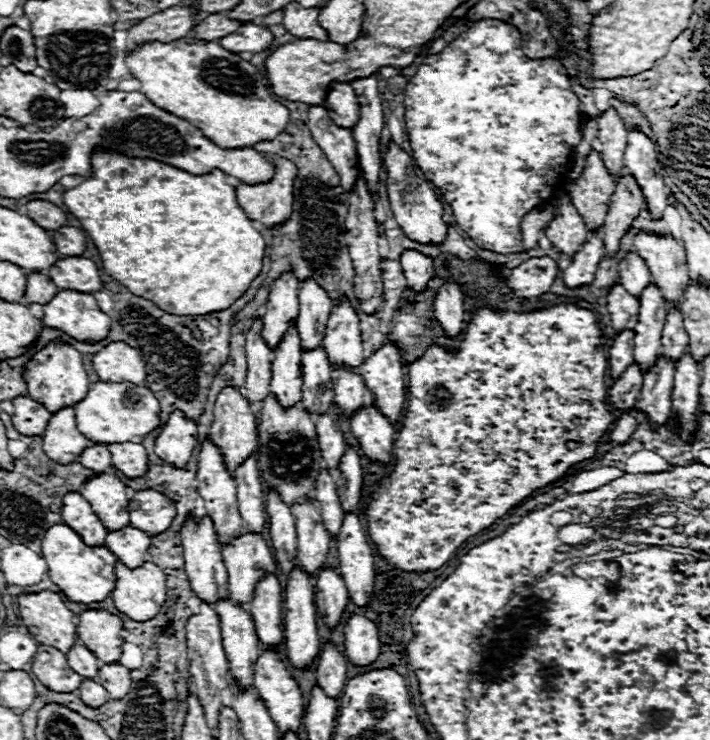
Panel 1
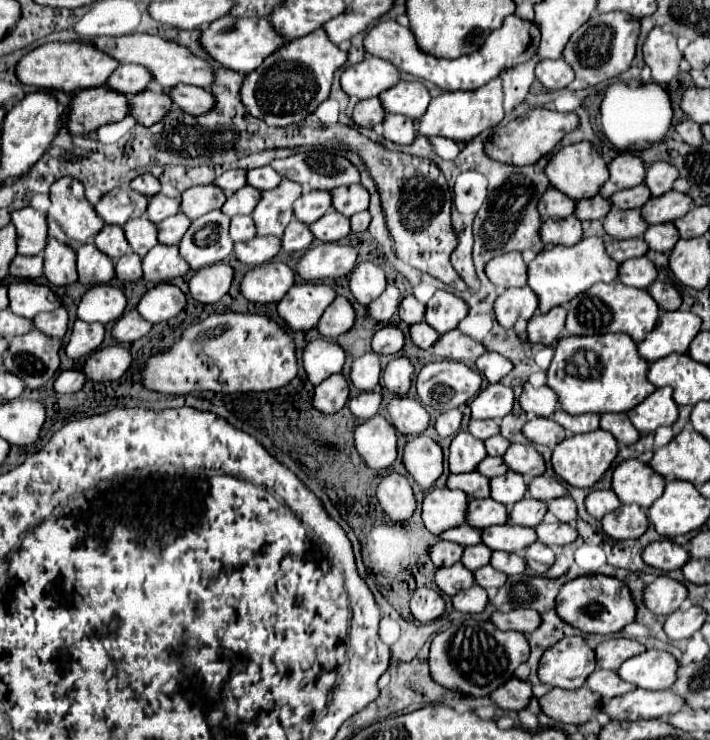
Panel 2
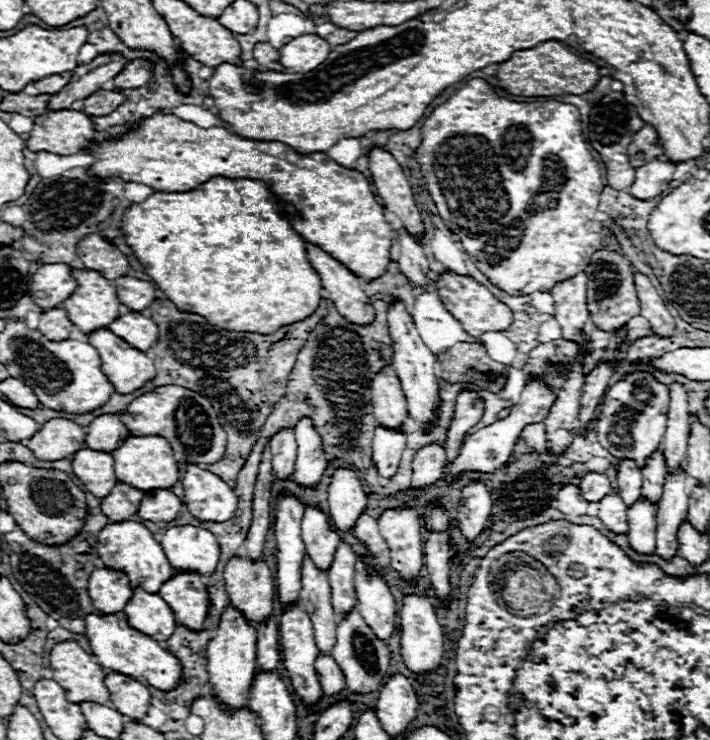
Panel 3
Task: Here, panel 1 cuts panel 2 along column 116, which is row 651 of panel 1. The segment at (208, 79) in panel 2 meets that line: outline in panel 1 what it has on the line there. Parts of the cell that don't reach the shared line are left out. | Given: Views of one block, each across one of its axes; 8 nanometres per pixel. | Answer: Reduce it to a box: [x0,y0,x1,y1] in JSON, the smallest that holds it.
[32,644,80,692]

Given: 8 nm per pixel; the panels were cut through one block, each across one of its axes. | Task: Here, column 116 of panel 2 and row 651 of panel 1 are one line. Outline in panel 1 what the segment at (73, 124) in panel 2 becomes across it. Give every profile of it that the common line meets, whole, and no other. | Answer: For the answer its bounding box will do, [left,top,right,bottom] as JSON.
[78,610,122,662]

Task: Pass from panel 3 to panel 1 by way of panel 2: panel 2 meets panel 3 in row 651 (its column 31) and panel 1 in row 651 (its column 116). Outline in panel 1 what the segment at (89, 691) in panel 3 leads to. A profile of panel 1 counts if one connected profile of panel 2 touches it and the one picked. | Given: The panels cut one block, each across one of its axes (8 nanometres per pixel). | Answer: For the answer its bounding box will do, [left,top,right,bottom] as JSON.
[18,590,78,654]

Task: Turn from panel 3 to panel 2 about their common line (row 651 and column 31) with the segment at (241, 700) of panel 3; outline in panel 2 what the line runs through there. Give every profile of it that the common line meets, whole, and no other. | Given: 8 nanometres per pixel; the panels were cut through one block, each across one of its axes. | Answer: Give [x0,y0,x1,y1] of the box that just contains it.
[12,208,48,256]

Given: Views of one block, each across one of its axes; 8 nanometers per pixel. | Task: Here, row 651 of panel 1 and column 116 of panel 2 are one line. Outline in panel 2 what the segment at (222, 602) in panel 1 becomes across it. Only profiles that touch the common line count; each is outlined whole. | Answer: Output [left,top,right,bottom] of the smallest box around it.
[96,224,130,260]

